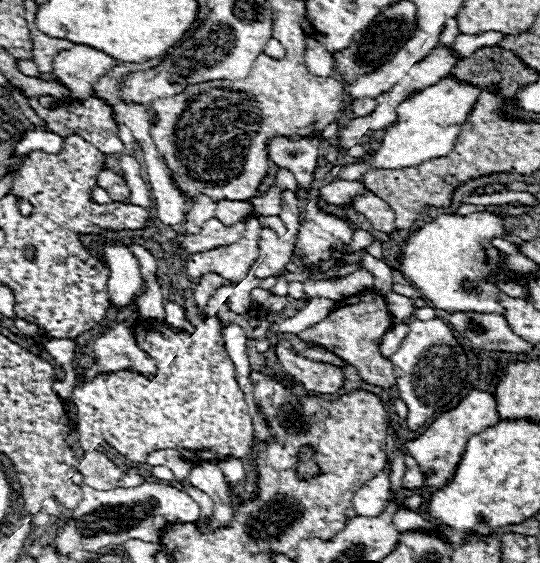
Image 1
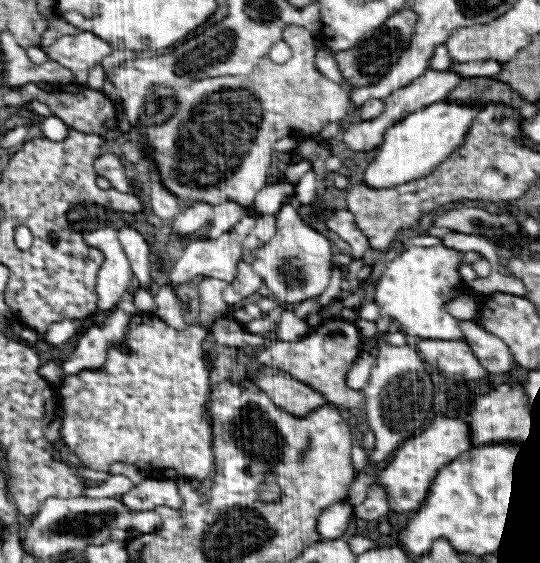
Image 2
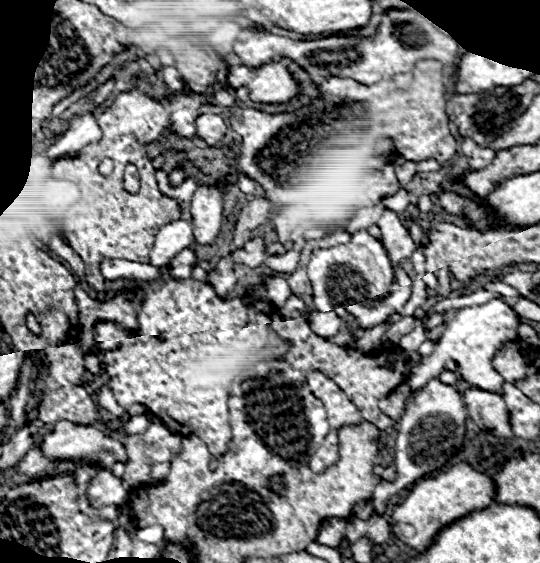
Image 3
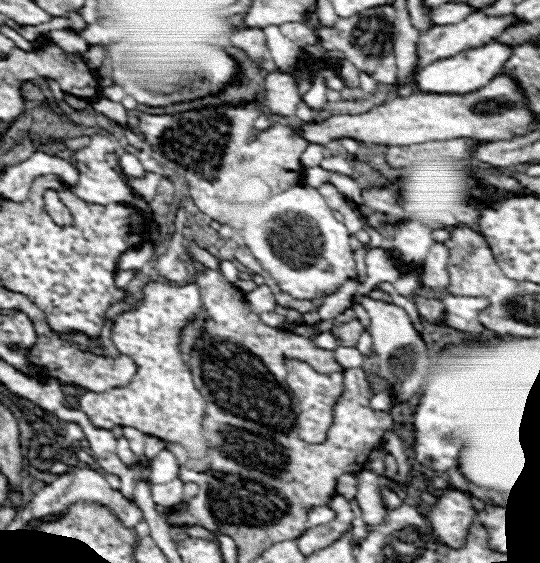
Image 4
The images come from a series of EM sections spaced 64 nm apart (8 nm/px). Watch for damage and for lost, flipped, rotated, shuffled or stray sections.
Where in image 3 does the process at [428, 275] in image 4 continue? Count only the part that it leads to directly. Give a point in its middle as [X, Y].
[508, 362]

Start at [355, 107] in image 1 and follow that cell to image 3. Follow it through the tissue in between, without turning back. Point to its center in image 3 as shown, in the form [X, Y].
[480, 159]

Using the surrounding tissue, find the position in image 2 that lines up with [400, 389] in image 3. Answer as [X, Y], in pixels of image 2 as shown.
[357, 364]

